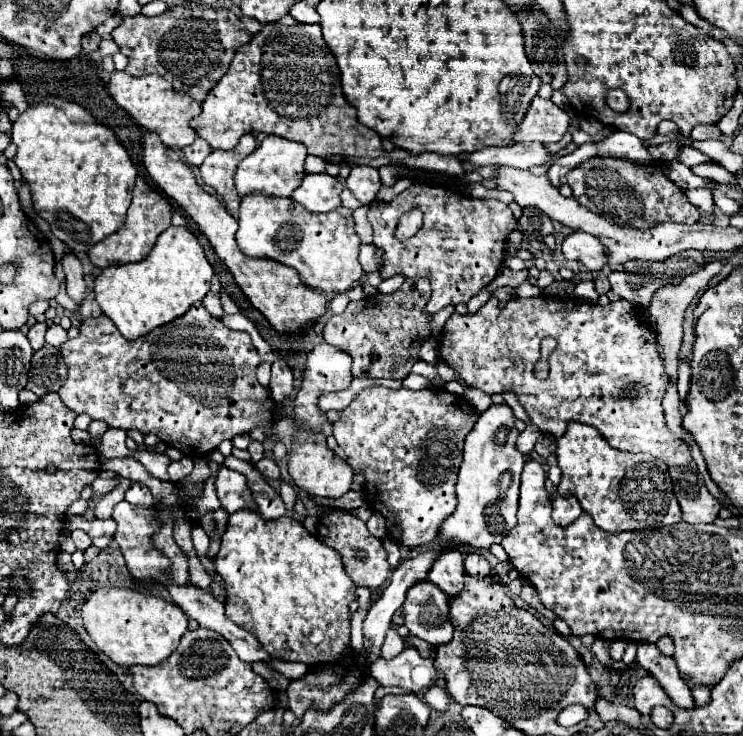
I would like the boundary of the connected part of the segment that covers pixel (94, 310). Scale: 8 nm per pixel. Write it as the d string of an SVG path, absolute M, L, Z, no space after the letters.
M84 301L82 305L80 305L80 311L78 311L82 317L102 317L102 309L100 309L100 305L96 303L96 301Z

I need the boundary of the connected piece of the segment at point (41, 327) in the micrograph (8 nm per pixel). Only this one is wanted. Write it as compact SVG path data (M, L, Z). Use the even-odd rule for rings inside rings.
M36 323L30 331L28 331L28 341L34 351L44 347L44 333L46 333L48 325L46 323Z

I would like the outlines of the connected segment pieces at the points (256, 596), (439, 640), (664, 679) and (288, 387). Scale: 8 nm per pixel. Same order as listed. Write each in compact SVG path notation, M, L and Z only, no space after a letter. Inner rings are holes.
M234 513L234 517L228 517L228 527L222 535L222 547L214 565L226 585L226 617L250 631L272 657L322 665L338 659L338 655L350 647L352 613L348 607L356 599L356 585L346 577L338 553L328 545L322 545L322 541L310 535L302 523L290 517L262 521L258 513Z
M424 581L422 585L414 585L406 595L406 605L402 605L402 609L404 625L412 635L434 647L452 641L454 625L448 613L448 597L434 583Z
M636 645L636 647L638 647L636 659L638 665L658 681L658 685L666 691L672 703L680 709L692 709L694 695L682 681L682 677L678 677L678 669L674 669L674 659L662 655L656 645Z
M276 359L272 363L272 379L270 379L270 395L276 403L282 403L286 397L290 397L294 389L294 375L292 369L284 359Z

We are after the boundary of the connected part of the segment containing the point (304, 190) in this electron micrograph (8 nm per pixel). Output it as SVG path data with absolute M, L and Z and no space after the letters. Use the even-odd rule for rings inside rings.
M310 173L292 193L292 201L300 203L310 213L328 213L342 205L340 191L342 183L338 177L330 177L326 173Z

